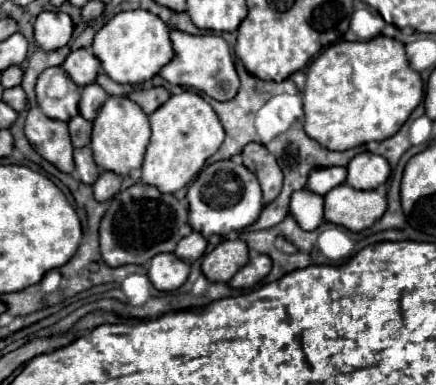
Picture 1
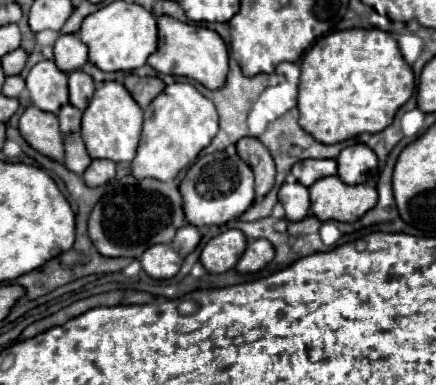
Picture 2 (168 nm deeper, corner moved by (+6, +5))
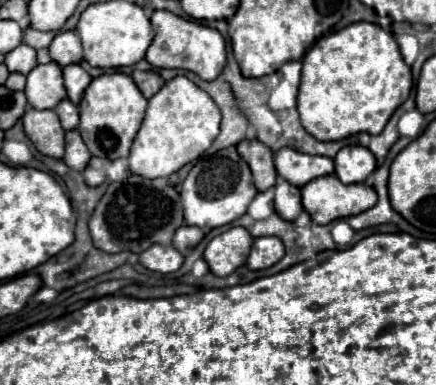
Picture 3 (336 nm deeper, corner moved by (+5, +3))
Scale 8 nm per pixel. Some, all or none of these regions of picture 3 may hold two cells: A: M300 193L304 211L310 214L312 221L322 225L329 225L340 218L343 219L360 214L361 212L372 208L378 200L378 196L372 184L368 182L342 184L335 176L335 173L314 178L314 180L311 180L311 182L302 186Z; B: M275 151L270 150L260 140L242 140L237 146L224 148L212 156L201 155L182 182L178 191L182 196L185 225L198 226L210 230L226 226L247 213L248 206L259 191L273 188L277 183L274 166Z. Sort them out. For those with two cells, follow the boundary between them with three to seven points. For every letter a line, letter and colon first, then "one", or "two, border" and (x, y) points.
A: one
B: two, border (236, 146), (237, 153), (247, 164), (253, 184), (258, 191)

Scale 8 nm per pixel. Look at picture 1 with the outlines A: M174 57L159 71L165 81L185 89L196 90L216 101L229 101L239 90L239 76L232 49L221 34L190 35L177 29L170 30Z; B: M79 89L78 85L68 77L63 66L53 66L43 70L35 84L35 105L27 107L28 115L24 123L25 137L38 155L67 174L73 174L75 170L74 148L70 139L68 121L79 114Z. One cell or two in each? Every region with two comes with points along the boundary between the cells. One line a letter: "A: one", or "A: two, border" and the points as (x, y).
A: one
B: two, border (35, 105), (49, 117), (67, 122)

